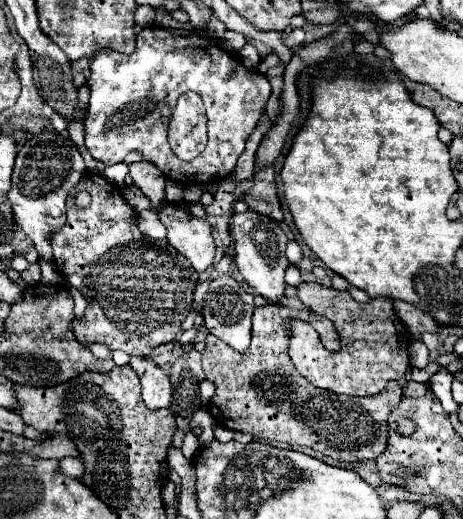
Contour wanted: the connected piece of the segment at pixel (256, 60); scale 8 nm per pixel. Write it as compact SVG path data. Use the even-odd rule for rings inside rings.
M248 41L244 47L242 47L242 51L240 51L240 61L244 63L244 67L248 69L248 71L254 71L258 65L260 65L260 55L258 55L258 49Z

